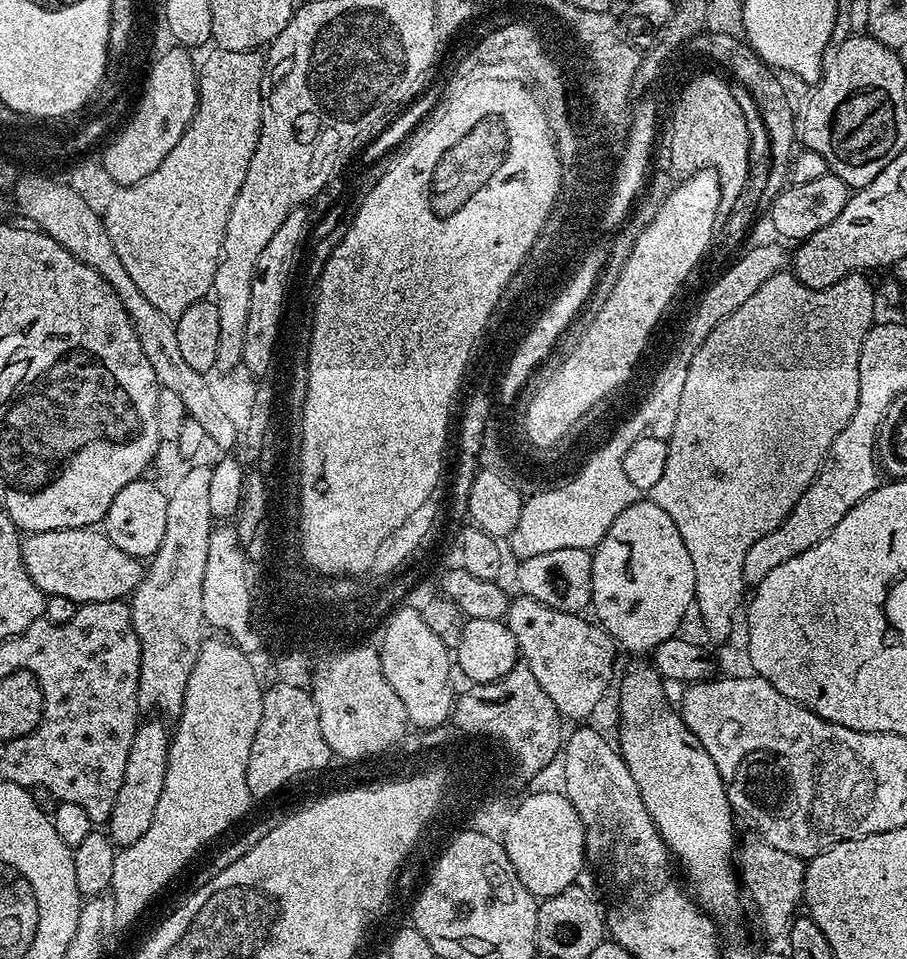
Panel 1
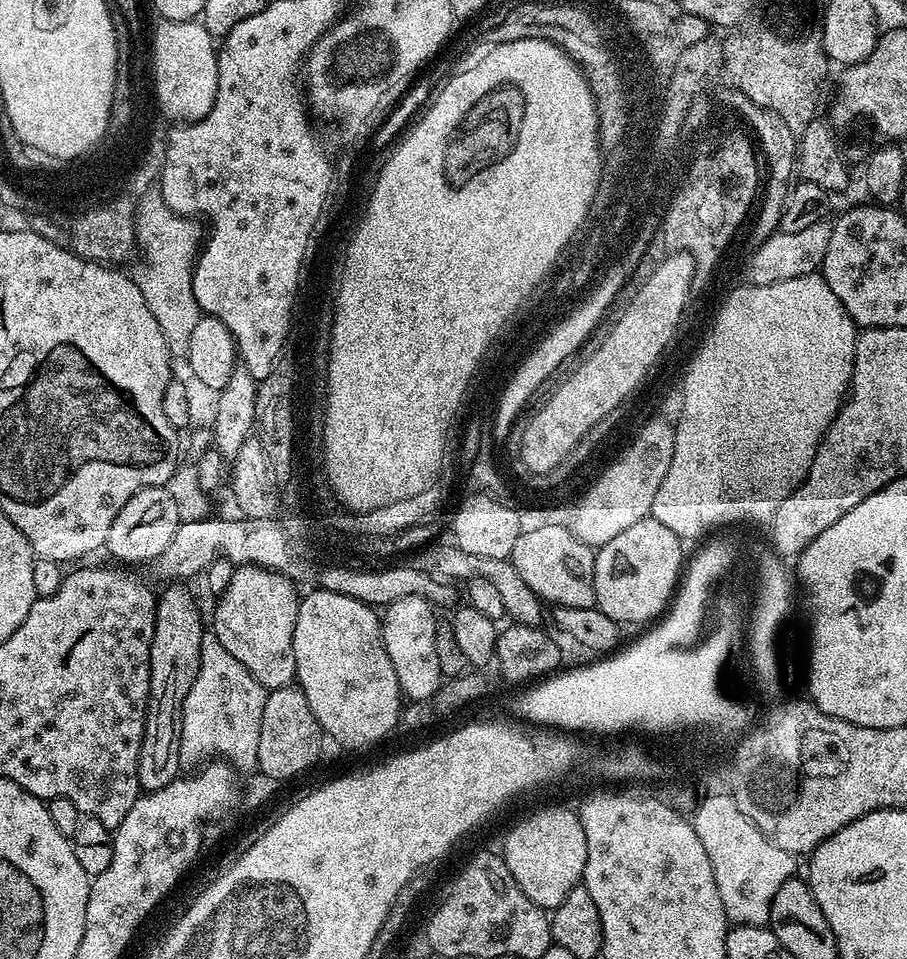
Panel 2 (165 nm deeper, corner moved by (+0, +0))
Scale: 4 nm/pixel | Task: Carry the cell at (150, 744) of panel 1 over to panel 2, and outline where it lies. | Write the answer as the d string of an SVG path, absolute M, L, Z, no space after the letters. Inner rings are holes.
M172 582L168 589L159 593L156 602L156 625L154 638L150 646L150 694L148 695L148 711L144 722L144 737L138 754L138 778L144 792L162 790L182 772L180 755L180 735L182 734L182 706L186 702L186 694L190 694L190 686L194 686L194 678L198 678L200 669L200 651L206 624L200 621L200 608L196 600L183 588L183 583Z

